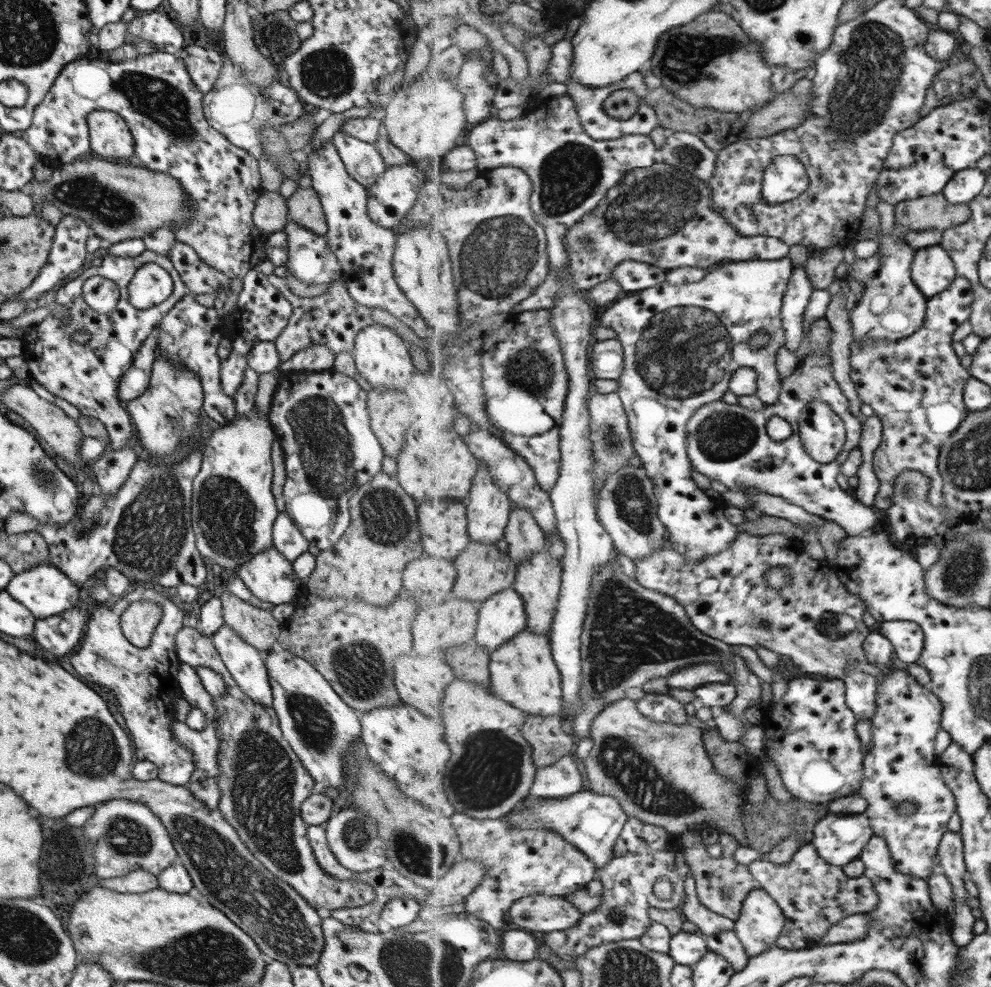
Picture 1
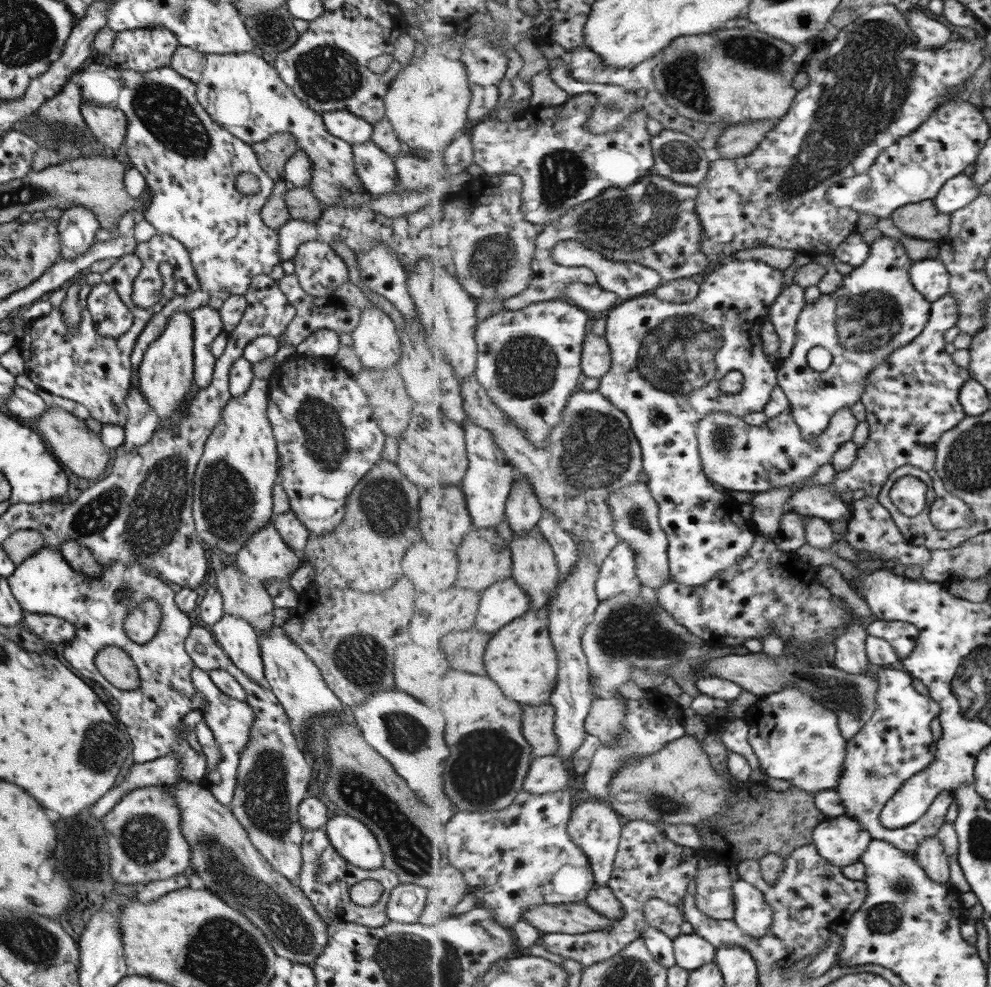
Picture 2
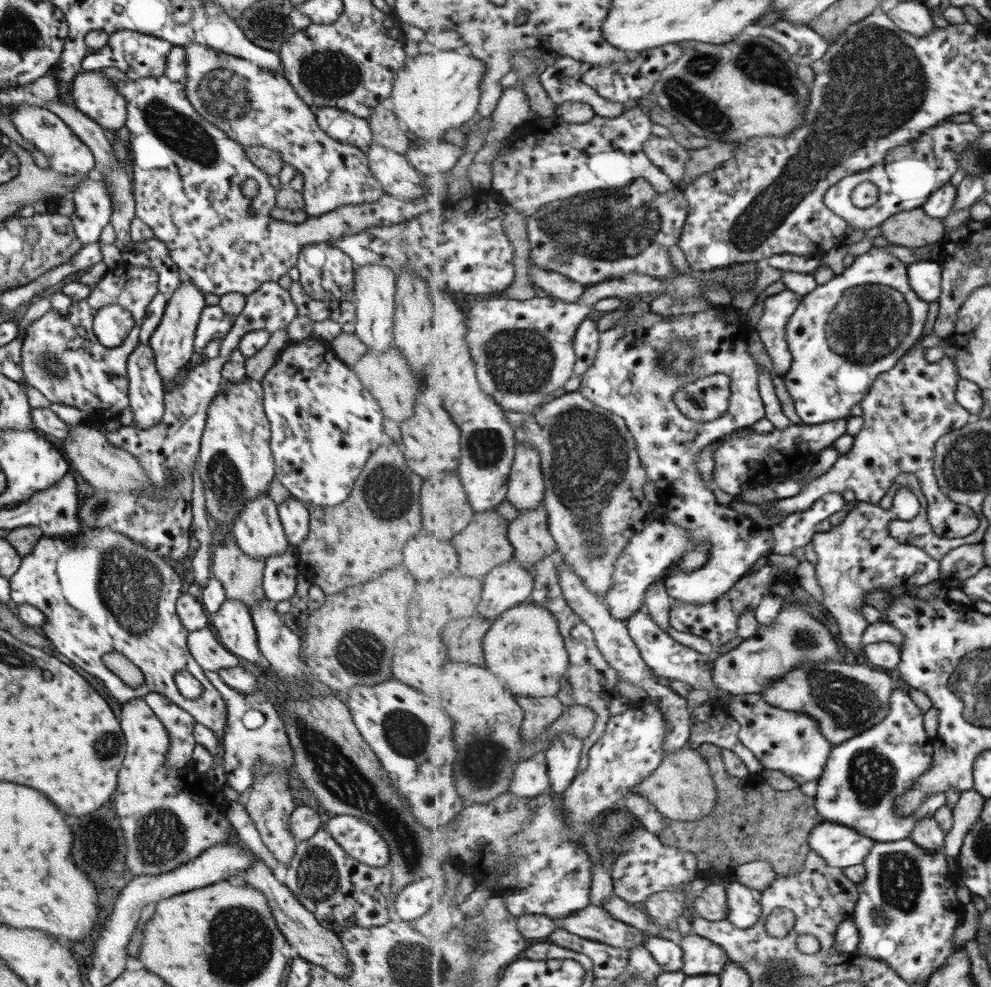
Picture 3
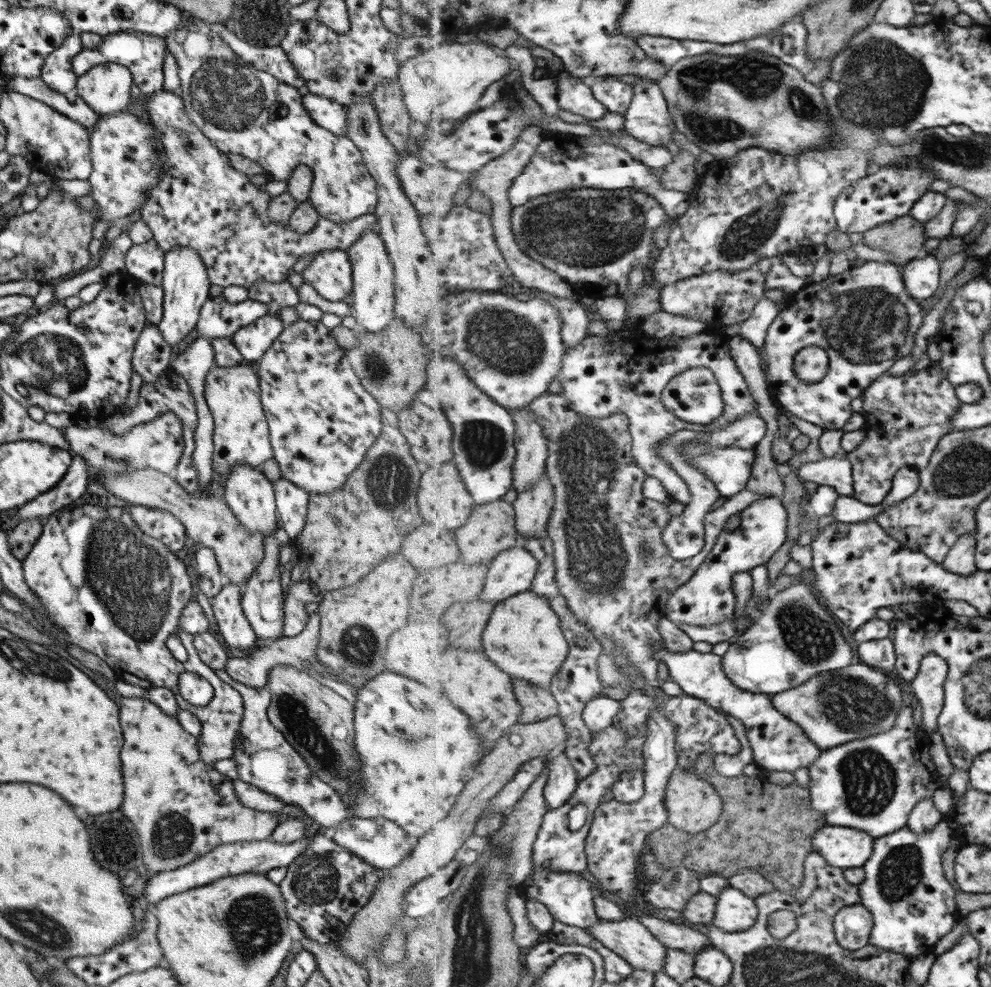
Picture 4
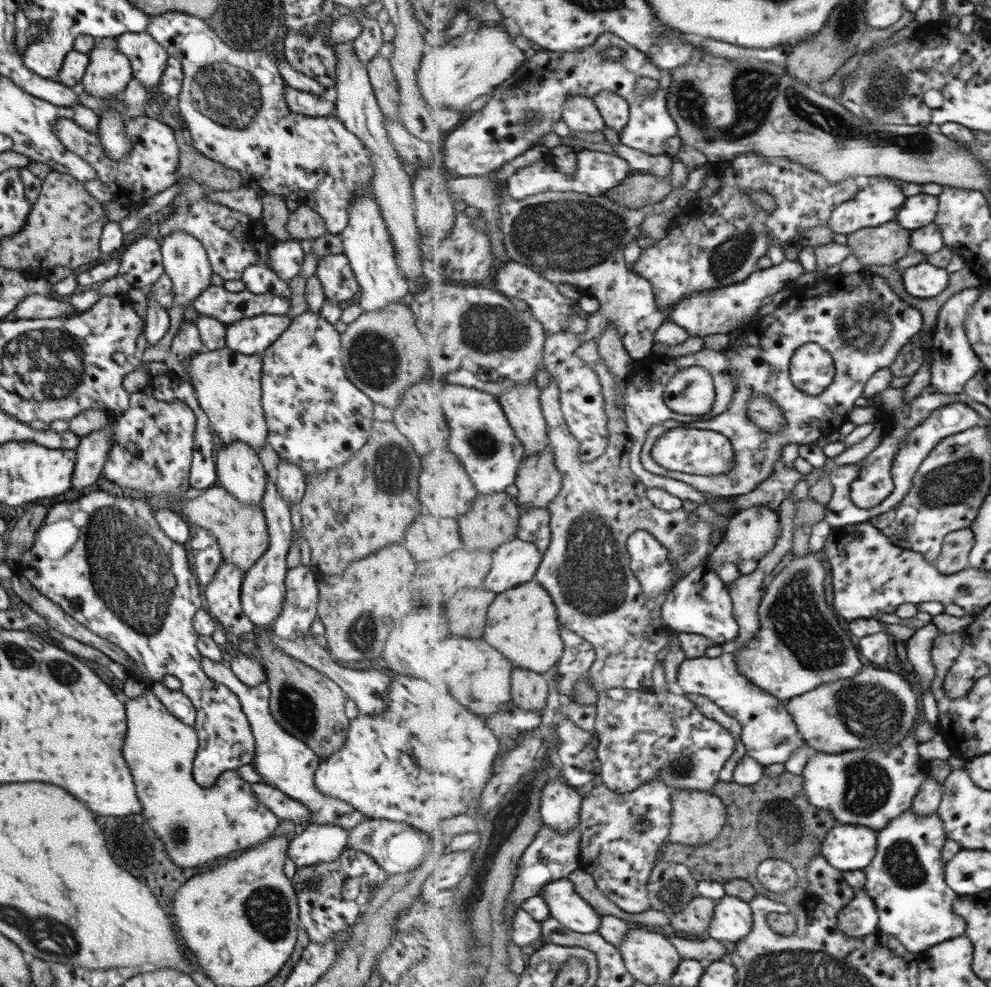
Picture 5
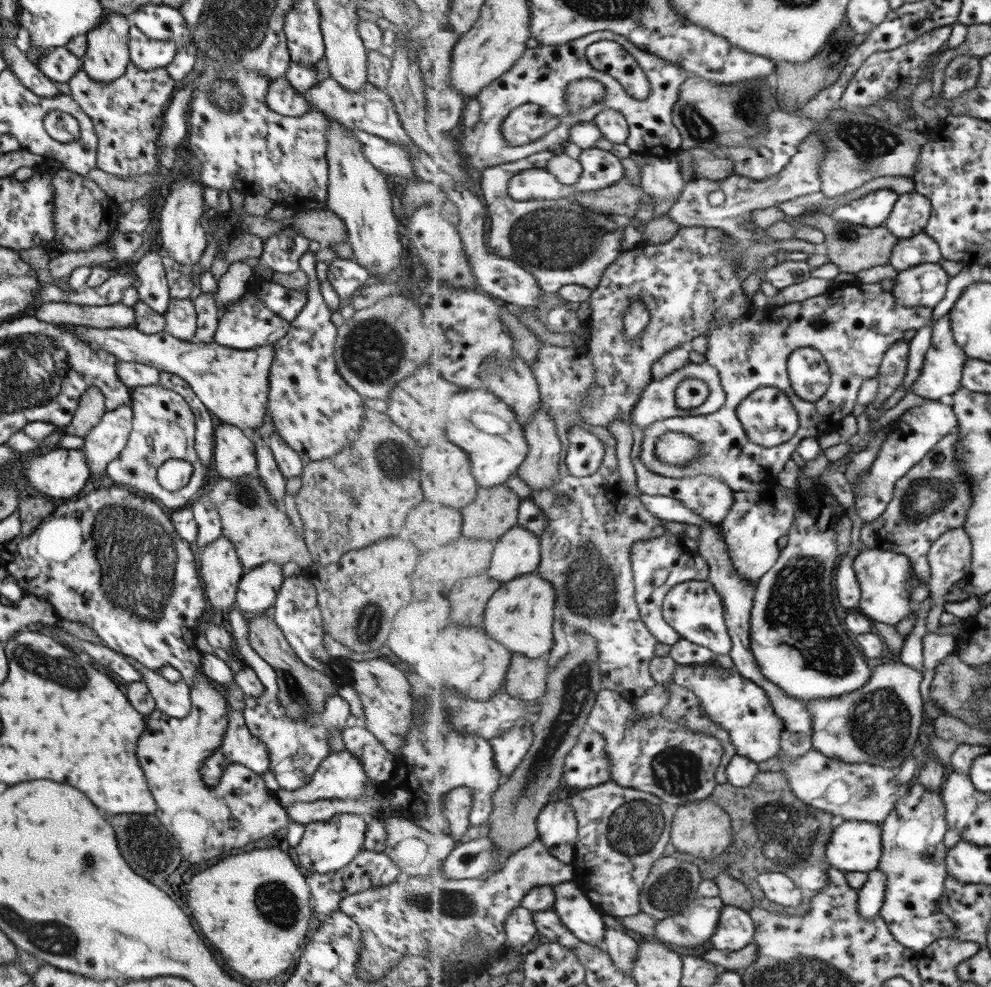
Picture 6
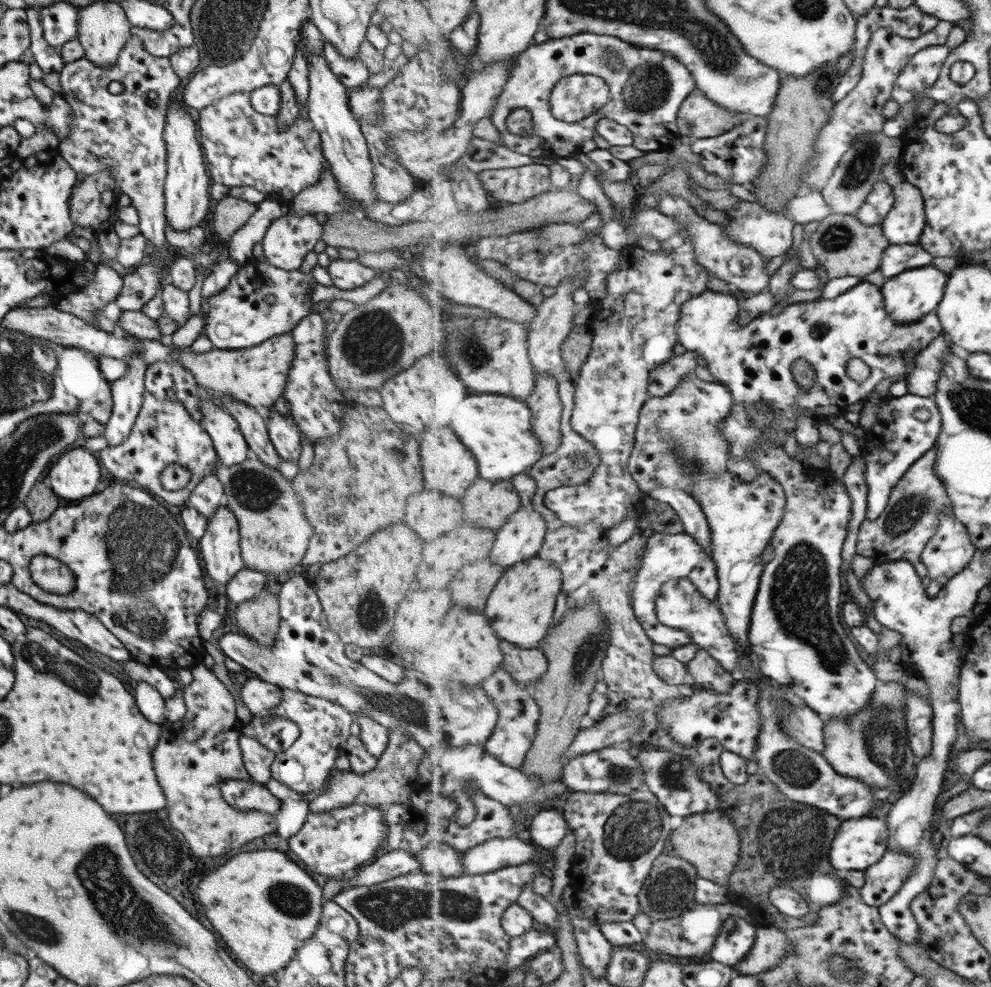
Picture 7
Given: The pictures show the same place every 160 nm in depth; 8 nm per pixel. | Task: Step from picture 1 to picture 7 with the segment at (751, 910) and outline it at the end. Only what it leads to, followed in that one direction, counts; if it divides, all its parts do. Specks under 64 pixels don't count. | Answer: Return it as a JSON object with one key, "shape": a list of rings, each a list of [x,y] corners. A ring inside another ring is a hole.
{"shape":[[[732,916],[726,920],[711,951],[712,961],[737,968],[753,951],[758,933],[759,926],[751,924],[741,916]]]}

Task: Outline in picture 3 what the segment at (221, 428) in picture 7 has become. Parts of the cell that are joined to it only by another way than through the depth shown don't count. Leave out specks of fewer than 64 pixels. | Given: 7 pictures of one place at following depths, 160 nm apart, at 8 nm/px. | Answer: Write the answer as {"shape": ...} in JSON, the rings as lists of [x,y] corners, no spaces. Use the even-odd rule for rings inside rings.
{"shape":[[[265,492],[248,500],[234,516],[231,536],[244,555],[267,559],[286,551],[288,542],[282,529],[276,504]]]}

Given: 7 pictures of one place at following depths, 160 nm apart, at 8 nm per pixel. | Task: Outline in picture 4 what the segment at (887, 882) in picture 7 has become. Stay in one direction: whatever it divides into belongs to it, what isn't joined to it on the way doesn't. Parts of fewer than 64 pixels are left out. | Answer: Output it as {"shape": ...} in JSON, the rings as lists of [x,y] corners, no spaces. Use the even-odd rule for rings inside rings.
{"shape":[[[863,903],[842,908],[834,920],[838,941],[849,951],[867,947],[873,927],[874,916]]]}

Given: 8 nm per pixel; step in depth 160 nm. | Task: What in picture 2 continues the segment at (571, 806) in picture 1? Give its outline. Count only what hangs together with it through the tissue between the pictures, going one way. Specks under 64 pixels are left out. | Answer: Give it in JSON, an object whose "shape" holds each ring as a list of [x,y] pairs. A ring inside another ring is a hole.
{"shape":[[[589,797],[571,812],[570,836],[573,837],[575,844],[587,854],[591,867],[594,869],[597,887],[608,887],[611,881],[624,824],[625,819],[615,811],[609,802],[596,798]]]}

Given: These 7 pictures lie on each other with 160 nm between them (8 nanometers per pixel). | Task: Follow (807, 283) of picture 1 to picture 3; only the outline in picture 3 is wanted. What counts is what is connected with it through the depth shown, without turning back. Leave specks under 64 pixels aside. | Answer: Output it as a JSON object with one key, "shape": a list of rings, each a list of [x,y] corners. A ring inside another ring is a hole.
{"shape":[[[786,289],[764,301],[764,308],[755,328],[772,359],[774,372],[783,377],[790,372],[793,356],[787,344],[787,326],[798,310],[801,296]]]}

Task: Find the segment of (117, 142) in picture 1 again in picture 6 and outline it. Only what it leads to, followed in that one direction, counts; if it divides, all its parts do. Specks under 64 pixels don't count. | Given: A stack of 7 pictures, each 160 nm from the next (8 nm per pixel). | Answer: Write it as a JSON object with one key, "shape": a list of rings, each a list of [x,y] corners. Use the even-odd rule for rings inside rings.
{"shape":[[[109,11],[90,31],[87,31],[86,49],[82,56],[82,69],[91,80],[100,83],[110,83],[123,74],[128,57],[128,28],[130,24],[126,17]]]}

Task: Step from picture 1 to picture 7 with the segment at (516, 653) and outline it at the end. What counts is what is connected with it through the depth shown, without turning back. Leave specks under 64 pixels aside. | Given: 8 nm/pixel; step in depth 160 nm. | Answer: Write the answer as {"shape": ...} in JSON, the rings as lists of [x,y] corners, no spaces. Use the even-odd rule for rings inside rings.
{"shape":[[[539,554],[506,569],[485,608],[487,618],[491,620],[499,638],[523,648],[541,648],[553,626],[555,602],[563,591],[564,581],[558,564],[552,560],[543,560]]]}

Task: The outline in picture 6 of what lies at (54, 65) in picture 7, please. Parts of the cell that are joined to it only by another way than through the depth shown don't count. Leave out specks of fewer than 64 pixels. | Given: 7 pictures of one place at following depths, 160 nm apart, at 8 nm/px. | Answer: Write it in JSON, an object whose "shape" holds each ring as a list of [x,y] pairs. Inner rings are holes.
{"shape":[[[64,46],[46,48],[46,53],[37,61],[36,67],[54,83],[67,82],[78,68],[82,68],[82,59],[71,54]]]}

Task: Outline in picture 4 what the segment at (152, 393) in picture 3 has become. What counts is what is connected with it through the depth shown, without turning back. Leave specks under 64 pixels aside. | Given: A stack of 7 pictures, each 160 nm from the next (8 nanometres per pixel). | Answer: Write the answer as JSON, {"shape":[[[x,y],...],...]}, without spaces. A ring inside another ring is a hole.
{"shape":[[[145,324],[131,356],[131,368],[140,376],[142,385],[159,380],[168,368],[169,356],[171,349],[163,342],[157,325]]]}

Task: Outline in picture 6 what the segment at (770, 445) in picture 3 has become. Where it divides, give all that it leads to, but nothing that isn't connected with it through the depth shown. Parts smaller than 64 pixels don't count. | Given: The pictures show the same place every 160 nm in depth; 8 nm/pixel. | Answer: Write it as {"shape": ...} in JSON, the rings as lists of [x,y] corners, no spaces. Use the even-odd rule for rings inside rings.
{"shape":[[[668,432],[659,439],[658,457],[666,463],[687,467],[690,460],[702,455],[700,442],[686,432]]]}

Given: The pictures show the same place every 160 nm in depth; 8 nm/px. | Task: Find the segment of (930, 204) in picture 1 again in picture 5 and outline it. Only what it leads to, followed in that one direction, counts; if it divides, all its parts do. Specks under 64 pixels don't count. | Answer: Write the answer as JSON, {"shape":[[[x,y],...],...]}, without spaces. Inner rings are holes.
{"shape":[[[897,220],[847,236],[846,244],[863,266],[893,266],[910,252],[912,231]]]}

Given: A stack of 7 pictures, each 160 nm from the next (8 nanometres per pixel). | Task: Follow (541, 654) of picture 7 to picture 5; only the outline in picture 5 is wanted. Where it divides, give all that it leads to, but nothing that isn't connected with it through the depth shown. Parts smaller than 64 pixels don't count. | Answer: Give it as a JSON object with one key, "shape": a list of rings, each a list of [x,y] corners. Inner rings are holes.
{"shape":[[[514,667],[512,672],[512,699],[522,709],[540,712],[547,706],[549,684],[543,673]]]}

